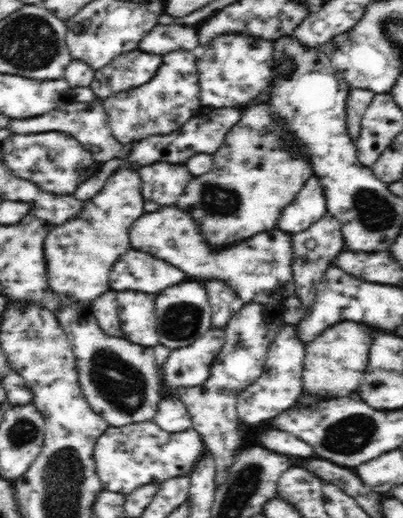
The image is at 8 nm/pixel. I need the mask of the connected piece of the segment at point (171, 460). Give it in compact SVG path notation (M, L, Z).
M153 420L133 422L124 426L109 426L104 434L101 434L93 448L93 457L96 463L96 472L102 482L104 490L113 491L126 497L140 486L146 486L150 482L162 483L169 478L187 476L197 465L200 457L206 452L203 438L198 431L188 430L170 433L162 430Z

